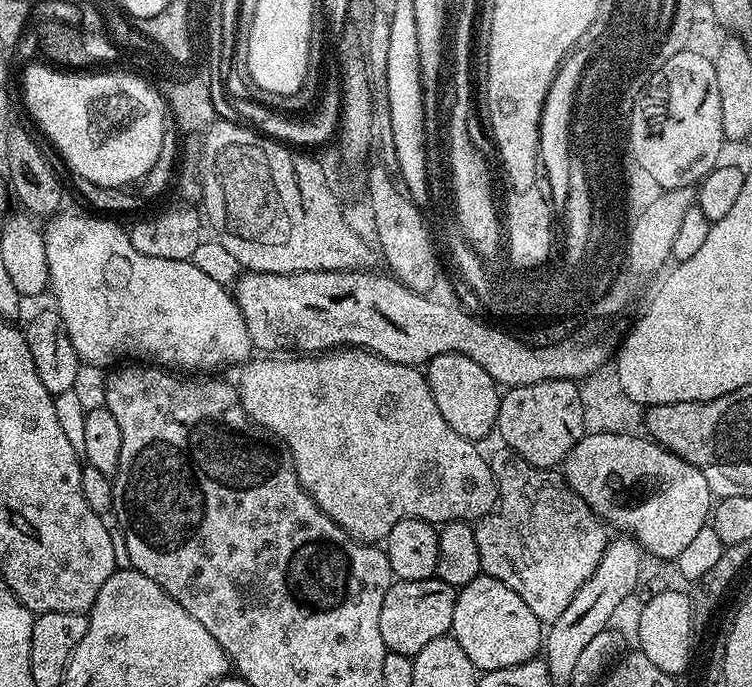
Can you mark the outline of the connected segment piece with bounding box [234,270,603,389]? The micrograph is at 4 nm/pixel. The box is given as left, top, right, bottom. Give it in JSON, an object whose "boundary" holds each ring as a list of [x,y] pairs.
{"boundary":[[[376,270],[338,271],[338,272],[298,272],[298,273],[260,273],[245,271],[234,285],[234,297],[242,318],[252,339],[253,349],[264,354],[272,354],[275,348],[297,348],[300,354],[320,354],[337,346],[351,346],[371,350],[383,360],[411,364],[427,365],[429,360],[442,354],[462,354],[468,356],[497,385],[505,389],[526,386],[534,382],[547,380],[581,381],[603,364],[603,352],[594,349],[568,350],[566,346],[552,345],[544,349],[532,349],[518,337],[509,335],[500,326],[491,328],[491,323],[474,317],[463,307],[451,308],[448,304],[439,304],[428,300],[427,295],[411,292],[399,280],[391,275],[379,276]]]}

